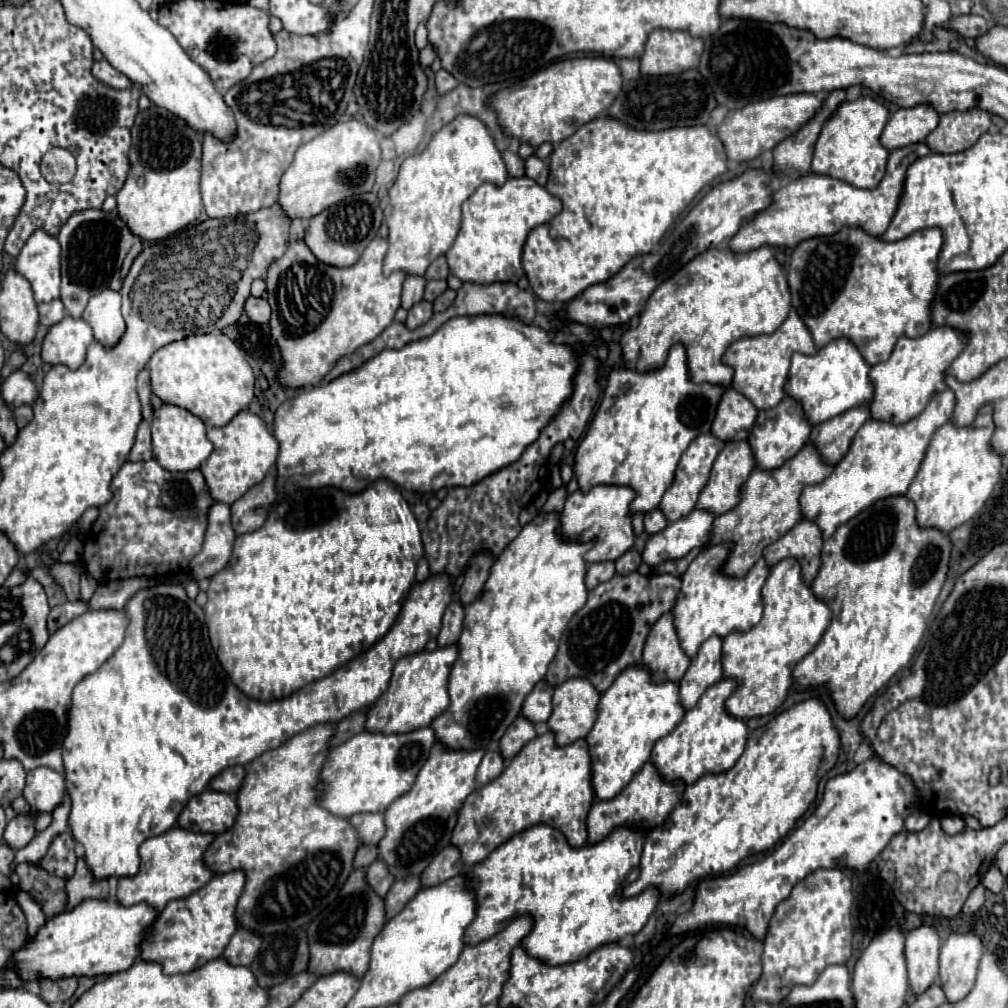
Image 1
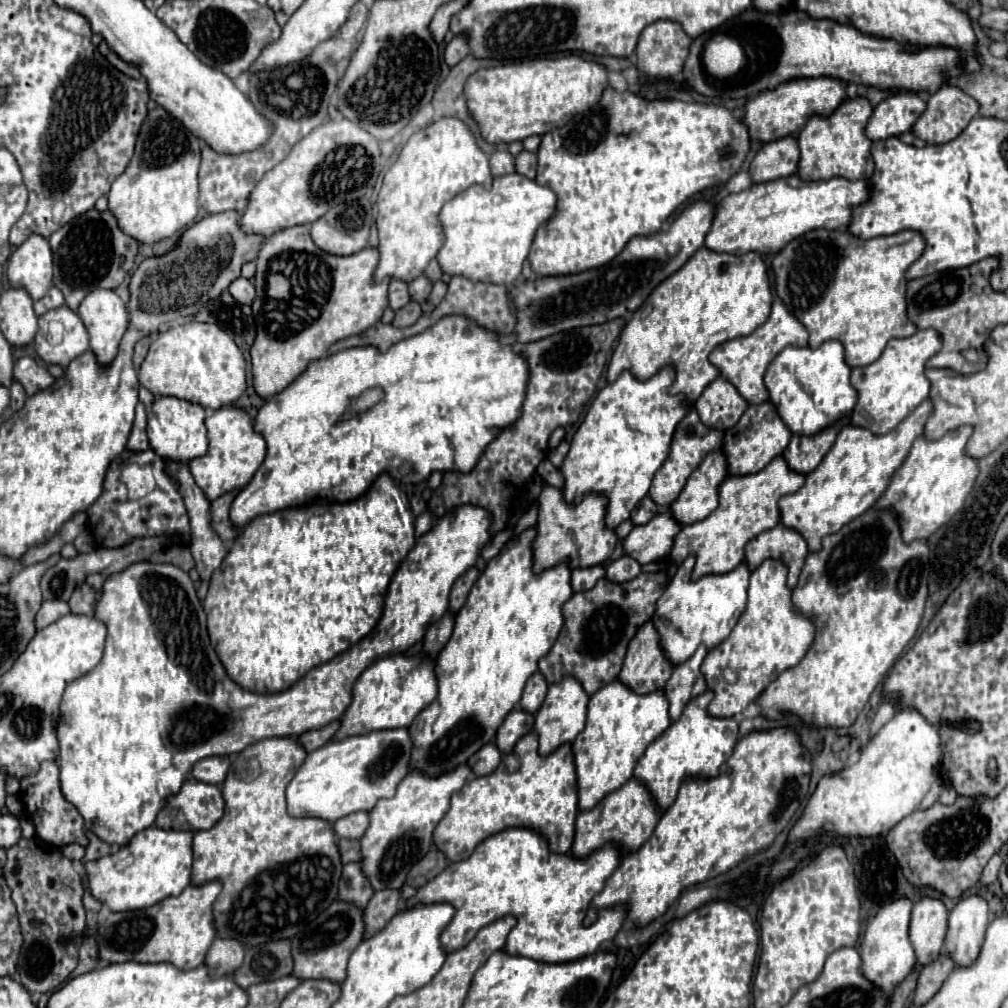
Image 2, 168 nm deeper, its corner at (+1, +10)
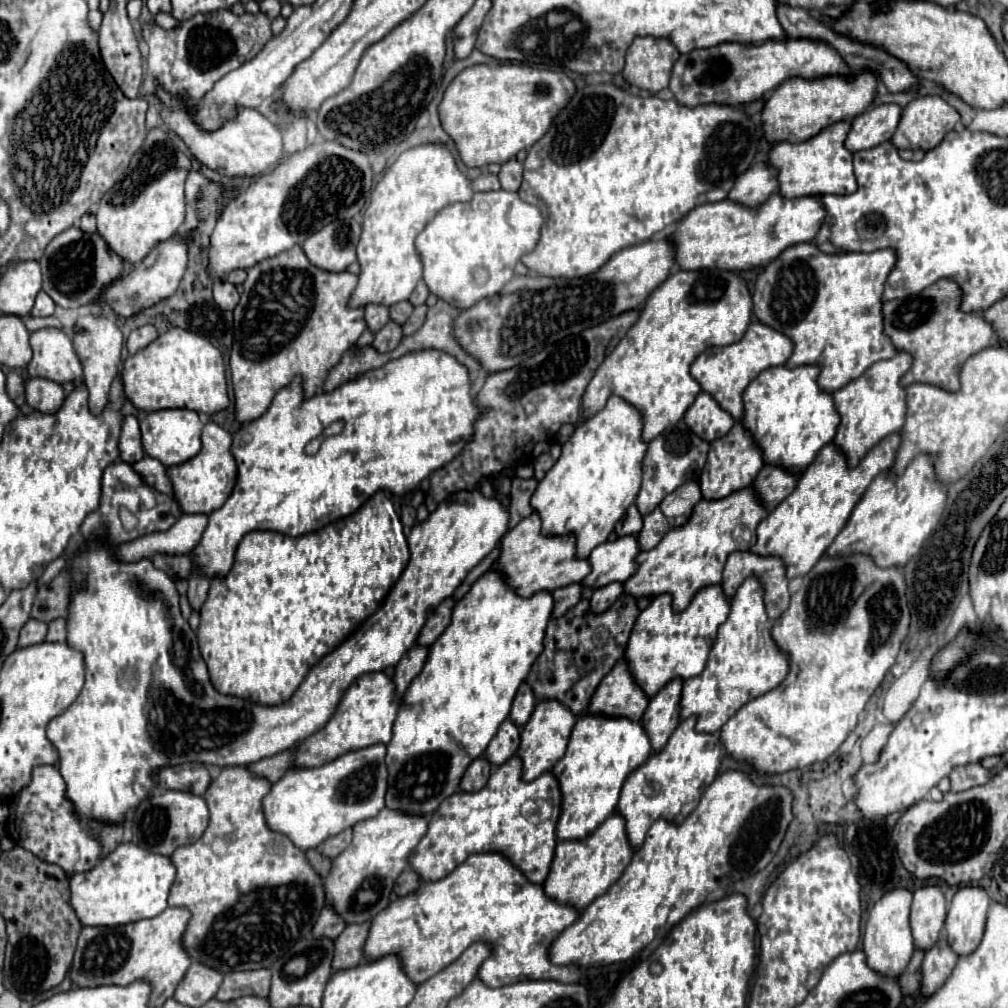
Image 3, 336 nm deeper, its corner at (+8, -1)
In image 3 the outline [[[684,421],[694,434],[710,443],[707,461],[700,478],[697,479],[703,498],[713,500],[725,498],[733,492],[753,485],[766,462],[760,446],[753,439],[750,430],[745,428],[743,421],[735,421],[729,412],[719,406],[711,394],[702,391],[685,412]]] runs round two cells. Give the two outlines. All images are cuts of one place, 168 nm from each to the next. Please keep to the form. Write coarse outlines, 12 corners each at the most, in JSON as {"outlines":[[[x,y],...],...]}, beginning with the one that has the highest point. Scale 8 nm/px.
{"outlines":[[[702,391],[684,421],[708,443],[736,424],[711,394]],[[736,421],[710,442],[697,479],[703,498],[753,485],[766,462]]]}

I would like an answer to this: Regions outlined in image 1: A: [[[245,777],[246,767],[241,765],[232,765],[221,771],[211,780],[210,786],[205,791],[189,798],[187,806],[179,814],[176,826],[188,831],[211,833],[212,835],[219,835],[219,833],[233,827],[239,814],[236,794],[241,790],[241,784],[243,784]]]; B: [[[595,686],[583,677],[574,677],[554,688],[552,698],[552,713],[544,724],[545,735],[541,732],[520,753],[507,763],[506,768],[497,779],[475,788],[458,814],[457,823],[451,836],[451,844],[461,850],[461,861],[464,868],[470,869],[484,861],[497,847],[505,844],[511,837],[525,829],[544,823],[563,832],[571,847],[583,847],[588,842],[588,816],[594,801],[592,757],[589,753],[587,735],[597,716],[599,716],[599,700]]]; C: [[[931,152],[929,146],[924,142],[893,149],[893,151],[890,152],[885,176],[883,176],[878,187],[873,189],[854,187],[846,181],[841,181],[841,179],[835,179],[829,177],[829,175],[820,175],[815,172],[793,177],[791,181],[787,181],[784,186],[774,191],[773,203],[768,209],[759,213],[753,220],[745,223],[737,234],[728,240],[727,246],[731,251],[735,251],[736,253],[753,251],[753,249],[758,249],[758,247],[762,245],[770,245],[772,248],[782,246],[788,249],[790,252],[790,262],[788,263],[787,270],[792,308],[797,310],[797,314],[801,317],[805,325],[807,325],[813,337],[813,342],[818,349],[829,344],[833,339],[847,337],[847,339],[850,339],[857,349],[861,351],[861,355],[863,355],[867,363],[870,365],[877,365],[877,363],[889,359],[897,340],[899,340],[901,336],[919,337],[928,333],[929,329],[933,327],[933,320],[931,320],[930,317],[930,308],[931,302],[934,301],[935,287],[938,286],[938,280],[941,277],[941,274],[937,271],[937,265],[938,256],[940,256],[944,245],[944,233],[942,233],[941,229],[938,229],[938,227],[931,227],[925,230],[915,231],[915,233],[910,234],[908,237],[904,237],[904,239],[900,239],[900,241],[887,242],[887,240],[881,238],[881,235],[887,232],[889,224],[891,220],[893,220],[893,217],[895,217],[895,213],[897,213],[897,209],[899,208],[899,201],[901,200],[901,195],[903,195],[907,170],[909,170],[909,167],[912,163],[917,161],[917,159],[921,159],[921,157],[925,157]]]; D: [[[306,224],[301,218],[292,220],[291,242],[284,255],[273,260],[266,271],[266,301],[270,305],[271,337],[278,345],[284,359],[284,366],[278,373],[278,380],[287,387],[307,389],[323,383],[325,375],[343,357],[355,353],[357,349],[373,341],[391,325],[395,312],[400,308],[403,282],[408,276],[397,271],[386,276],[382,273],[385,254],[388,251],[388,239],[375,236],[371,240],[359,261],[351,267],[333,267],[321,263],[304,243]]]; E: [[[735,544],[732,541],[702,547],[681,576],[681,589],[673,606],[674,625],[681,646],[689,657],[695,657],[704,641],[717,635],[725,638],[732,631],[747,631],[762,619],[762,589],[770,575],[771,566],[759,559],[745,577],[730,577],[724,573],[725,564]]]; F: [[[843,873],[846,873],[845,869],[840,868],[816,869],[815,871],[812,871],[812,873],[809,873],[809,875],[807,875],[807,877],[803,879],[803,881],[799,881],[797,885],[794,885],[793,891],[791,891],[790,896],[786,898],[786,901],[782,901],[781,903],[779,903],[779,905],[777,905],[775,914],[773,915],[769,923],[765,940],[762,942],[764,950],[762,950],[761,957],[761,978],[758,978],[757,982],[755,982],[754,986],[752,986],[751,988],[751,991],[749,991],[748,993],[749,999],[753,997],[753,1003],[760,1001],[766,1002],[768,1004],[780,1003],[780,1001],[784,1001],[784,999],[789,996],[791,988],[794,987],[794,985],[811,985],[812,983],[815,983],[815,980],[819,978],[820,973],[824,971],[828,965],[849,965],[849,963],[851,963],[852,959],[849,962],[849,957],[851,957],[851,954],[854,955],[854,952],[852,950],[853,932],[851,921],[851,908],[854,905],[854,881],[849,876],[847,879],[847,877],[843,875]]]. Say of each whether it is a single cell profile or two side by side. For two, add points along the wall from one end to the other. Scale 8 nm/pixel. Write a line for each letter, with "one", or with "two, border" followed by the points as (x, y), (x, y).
A: two, border (208, 787), (217, 791), (229, 792), (235, 796)
B: two, border (546, 729), (549, 729), (554, 734), (555, 741), (561, 746), (578, 738), (585, 738)
C: two, border (880, 238), (860, 226), (845, 225), (831, 234), (813, 236), (802, 240), (790, 252)
D: one
E: one
F: one

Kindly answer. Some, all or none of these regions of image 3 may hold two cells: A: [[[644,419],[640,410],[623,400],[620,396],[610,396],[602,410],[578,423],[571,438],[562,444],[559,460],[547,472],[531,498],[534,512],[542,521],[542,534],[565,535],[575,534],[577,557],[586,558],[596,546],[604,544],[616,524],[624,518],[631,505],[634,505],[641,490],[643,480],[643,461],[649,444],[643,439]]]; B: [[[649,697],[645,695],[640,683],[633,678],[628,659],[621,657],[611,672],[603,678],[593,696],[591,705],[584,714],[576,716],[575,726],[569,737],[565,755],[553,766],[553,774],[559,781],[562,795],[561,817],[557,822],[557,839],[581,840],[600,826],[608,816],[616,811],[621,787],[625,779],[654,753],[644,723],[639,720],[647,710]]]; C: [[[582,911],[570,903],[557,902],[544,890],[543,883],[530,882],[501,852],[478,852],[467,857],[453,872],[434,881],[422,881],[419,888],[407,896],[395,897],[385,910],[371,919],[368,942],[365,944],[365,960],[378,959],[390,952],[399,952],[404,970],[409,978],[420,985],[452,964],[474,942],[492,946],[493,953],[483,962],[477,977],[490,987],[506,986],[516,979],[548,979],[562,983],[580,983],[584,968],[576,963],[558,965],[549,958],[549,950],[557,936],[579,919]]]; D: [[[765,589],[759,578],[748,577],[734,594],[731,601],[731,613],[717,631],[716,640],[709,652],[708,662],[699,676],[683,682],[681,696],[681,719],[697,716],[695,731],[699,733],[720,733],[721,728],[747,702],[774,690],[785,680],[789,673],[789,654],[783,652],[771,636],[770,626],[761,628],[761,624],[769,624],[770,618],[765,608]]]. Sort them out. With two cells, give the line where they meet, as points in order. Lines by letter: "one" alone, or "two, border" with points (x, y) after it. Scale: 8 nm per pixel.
A: one
B: two, border (588, 711), (605, 711), (608, 714), (616, 715), (625, 714), (630, 718), (638, 720)
C: one
D: one

